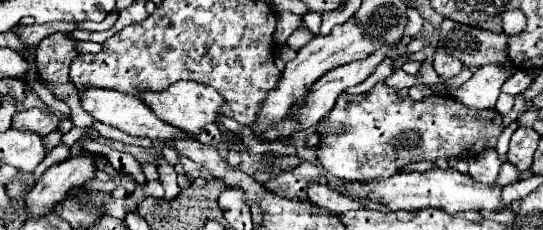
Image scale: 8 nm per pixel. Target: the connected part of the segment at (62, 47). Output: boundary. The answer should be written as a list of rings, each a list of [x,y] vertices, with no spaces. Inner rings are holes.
[[[55,33],[55,35],[49,35],[49,37],[45,37],[45,39],[39,43],[39,47],[37,47],[37,51],[35,51],[35,65],[37,65],[39,77],[43,77],[43,81],[51,81],[51,85],[49,85],[47,89],[71,107],[71,111],[73,111],[73,119],[81,119],[81,123],[75,123],[77,127],[91,127],[91,129],[95,129],[101,137],[107,137],[107,139],[113,139],[113,141],[121,141],[121,143],[127,143],[127,145],[151,147],[151,139],[147,139],[147,137],[133,137],[133,135],[129,135],[129,133],[125,133],[125,131],[121,131],[121,129],[117,129],[117,127],[99,123],[99,121],[95,121],[87,111],[81,109],[78,90],[72,81],[69,81],[69,65],[71,65],[71,61],[73,61],[75,55],[77,55],[77,51],[75,51],[75,43],[77,43],[77,41],[69,39],[67,33]]]

